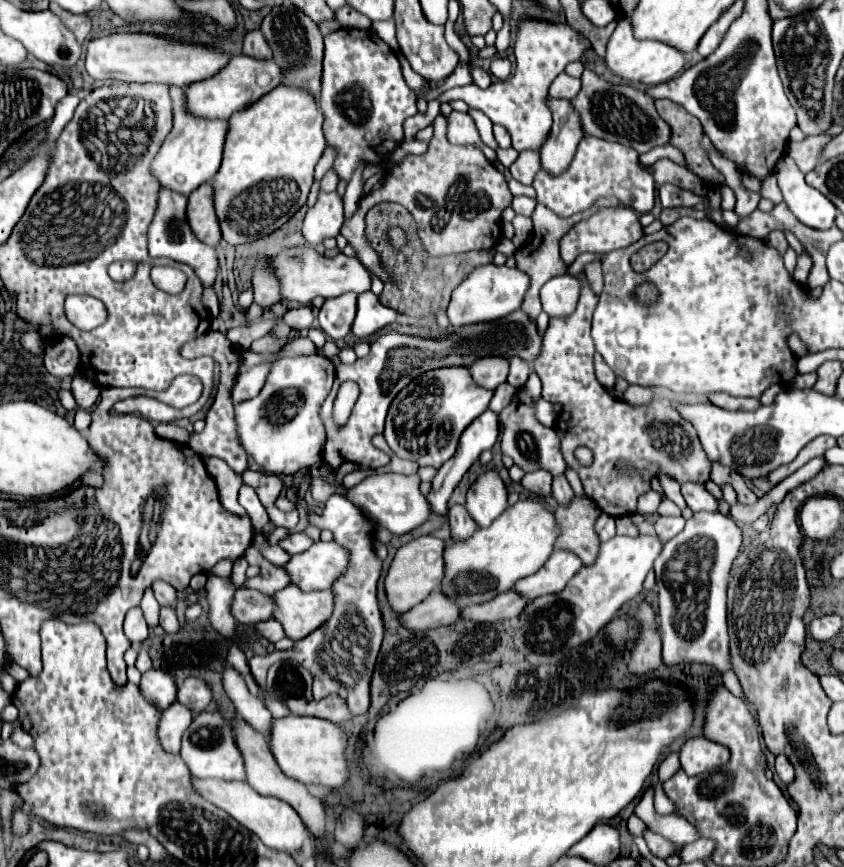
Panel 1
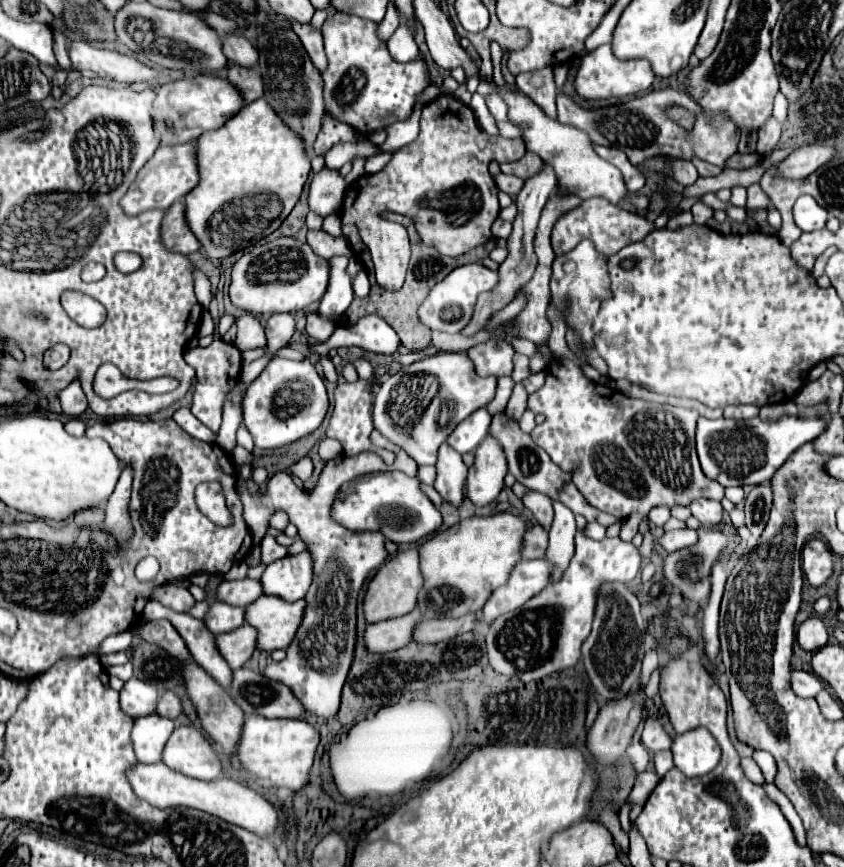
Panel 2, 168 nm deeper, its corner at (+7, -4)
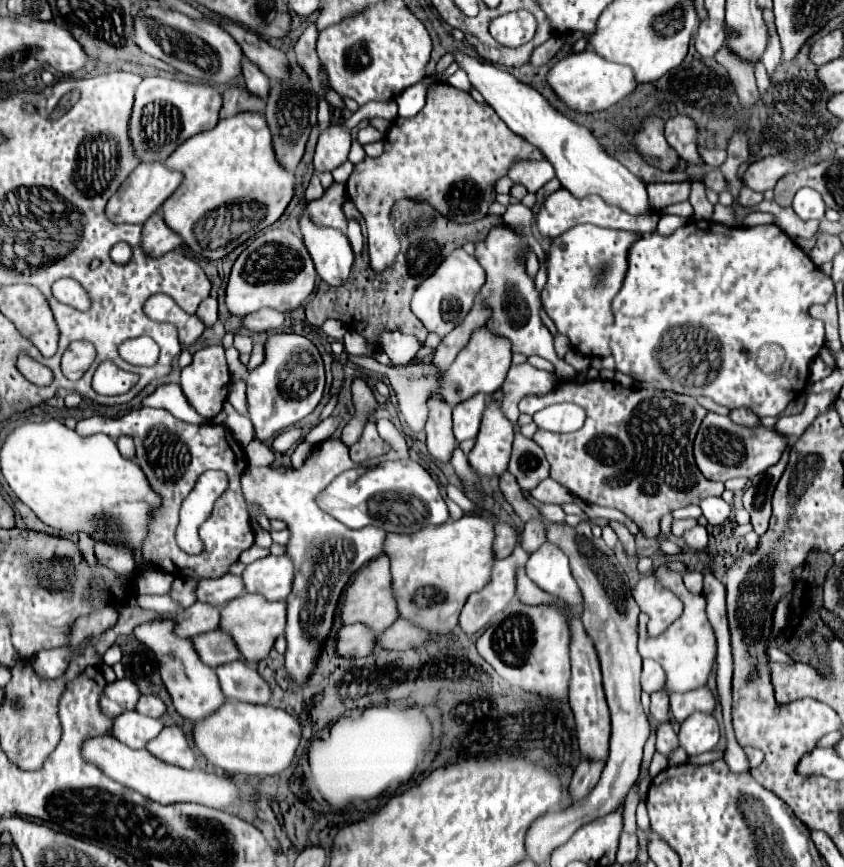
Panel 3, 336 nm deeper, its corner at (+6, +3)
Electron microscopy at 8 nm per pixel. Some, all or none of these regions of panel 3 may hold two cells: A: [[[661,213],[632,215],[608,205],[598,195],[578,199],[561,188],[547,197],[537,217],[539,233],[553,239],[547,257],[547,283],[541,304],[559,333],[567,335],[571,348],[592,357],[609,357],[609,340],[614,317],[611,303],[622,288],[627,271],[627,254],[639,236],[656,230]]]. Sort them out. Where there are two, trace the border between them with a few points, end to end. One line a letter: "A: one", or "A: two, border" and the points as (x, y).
A: two, border (639, 235), (626, 230), (606, 228), (596, 224), (578, 223), (559, 234), (553, 240)

